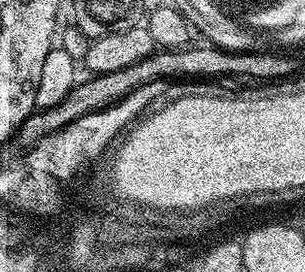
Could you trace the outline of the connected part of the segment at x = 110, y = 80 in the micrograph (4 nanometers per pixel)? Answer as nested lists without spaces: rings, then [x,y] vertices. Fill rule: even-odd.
[[[210,44],[203,45],[198,48],[196,48],[197,46],[186,46],[179,49],[158,50],[134,66],[122,66],[122,70],[97,72],[89,75],[87,77],[89,80],[81,79],[70,90],[70,94],[66,94],[66,98],[62,98],[62,102],[58,102],[58,106],[31,112],[26,118],[26,122],[22,122],[18,140],[21,140],[24,146],[34,145],[44,135],[54,134],[84,115],[104,111],[108,107],[122,102],[128,94],[132,94],[134,90],[154,79],[192,80],[204,75],[209,76],[213,70],[218,70],[218,72],[244,72],[244,74],[254,74],[254,76],[258,74],[262,81],[262,74],[272,74],[276,70],[272,52],[256,52],[254,57],[250,58],[246,52],[231,52]]]

